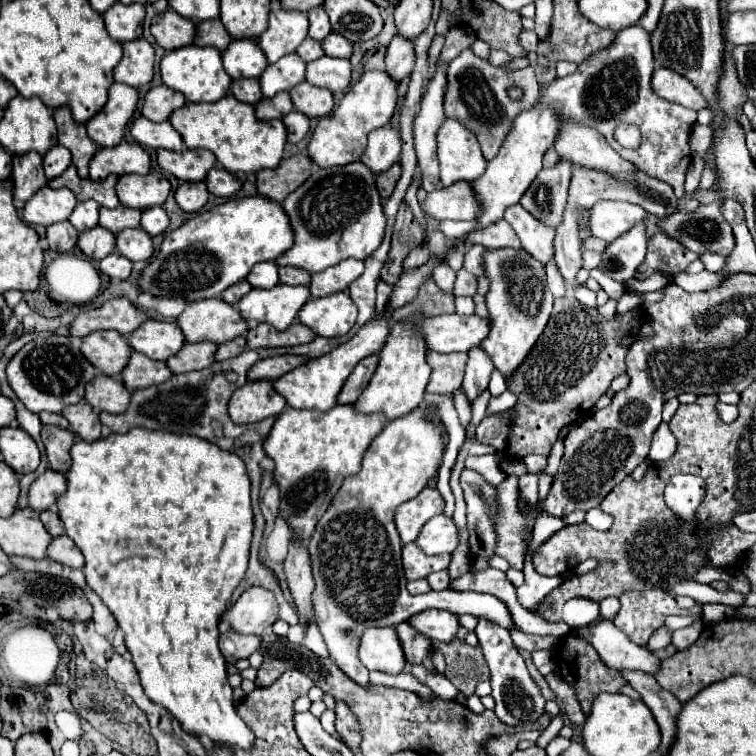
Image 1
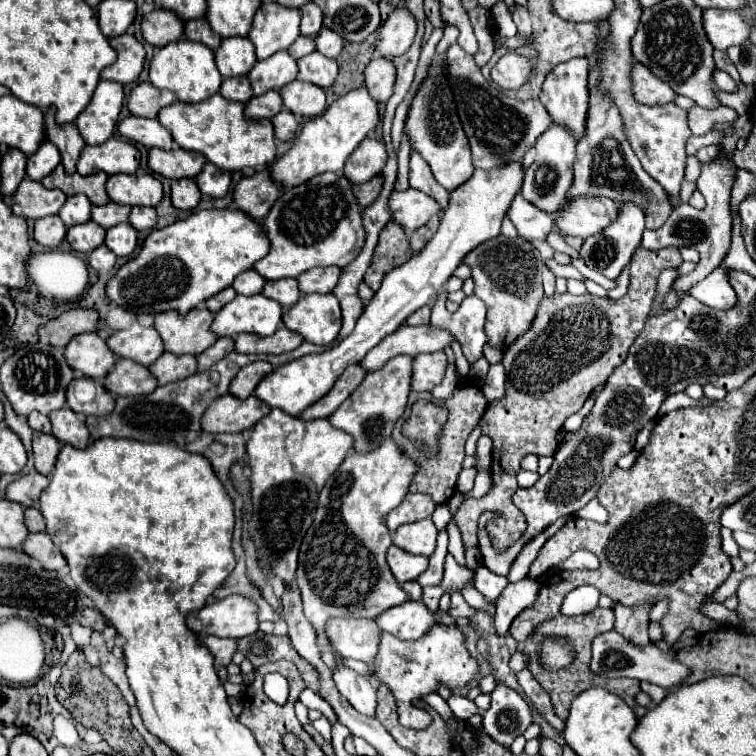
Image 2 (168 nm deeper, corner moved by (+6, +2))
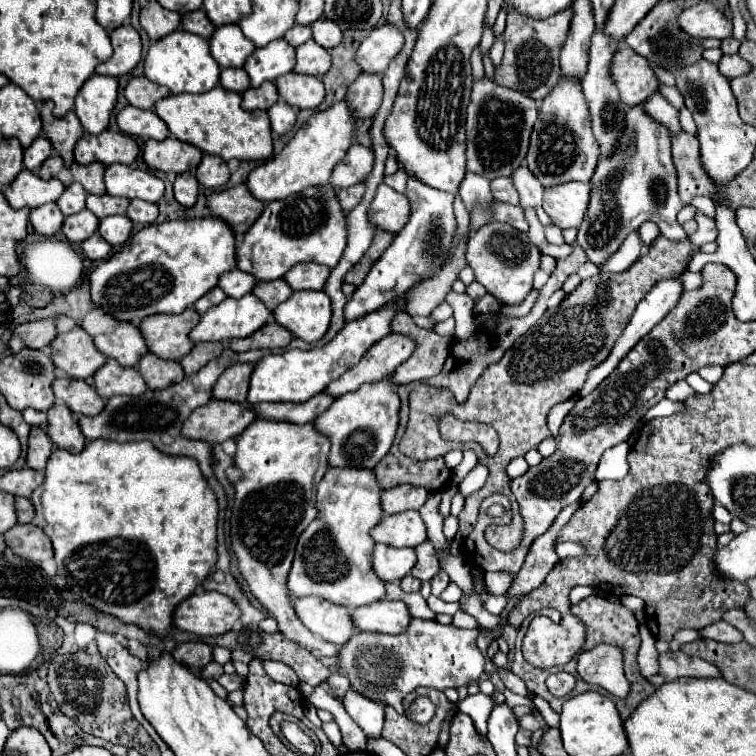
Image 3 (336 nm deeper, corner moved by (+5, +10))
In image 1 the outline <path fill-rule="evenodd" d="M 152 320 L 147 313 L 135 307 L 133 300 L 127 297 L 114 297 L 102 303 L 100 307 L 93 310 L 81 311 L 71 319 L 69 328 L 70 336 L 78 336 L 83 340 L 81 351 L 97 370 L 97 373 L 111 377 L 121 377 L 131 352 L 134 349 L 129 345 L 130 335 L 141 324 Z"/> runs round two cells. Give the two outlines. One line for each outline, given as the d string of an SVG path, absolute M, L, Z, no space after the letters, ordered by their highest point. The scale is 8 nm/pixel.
M114 297L93 310L81 311L71 319L70 336L85 337L94 331L113 330L130 338L141 324L152 320L127 297Z
M113 330L94 331L82 338L81 351L97 370L97 373L121 377L131 352L128 338Z

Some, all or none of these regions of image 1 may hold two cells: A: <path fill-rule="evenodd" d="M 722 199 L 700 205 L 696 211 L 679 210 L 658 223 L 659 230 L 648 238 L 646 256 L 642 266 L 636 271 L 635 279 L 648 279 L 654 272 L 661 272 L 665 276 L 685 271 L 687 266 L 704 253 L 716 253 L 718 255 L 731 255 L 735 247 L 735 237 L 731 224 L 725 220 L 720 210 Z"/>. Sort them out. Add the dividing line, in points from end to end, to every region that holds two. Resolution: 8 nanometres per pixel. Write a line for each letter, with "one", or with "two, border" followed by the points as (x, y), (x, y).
A: two, border (659, 230), (676, 238), (699, 256)

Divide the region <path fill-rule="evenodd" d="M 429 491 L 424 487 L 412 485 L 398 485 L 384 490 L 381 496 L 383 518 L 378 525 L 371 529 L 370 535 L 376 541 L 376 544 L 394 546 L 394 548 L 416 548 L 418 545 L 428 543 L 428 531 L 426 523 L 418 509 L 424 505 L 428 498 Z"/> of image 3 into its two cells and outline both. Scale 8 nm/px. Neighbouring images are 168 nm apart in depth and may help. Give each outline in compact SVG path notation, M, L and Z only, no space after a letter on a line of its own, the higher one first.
M407 484L384 490L381 496L383 516L418 510L424 505L428 494L429 491L426 491L424 487Z
M408 510L395 515L383 516L382 521L371 529L370 535L376 544L394 546L394 548L416 548L428 543L426 523L418 510Z

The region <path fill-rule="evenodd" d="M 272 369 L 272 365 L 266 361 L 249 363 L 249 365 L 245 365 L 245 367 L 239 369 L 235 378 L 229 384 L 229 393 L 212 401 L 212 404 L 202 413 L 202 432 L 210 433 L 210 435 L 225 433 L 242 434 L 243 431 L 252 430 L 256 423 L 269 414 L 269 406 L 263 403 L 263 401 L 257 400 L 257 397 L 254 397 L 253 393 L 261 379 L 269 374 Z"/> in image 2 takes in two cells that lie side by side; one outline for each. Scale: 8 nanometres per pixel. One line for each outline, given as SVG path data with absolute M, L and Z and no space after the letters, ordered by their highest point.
M256 361L245 365L245 367L239 369L235 378L231 380L228 394L237 397L237 399L247 399L247 397L253 395L255 387L272 369L272 365L266 361Z
M225 394L212 401L202 413L201 430L212 434L242 434L252 430L254 425L269 414L269 406L257 397L237 399Z

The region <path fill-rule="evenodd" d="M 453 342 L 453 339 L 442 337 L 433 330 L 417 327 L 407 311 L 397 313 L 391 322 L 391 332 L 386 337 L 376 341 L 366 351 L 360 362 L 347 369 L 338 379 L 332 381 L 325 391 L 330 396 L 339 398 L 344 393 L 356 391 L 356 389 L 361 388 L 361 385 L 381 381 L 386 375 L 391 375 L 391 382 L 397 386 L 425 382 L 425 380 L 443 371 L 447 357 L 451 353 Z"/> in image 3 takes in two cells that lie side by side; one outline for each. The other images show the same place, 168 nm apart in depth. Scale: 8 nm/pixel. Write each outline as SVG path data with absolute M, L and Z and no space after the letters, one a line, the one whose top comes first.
M407 311L396 314L391 322L391 332L403 333L416 342L414 353L391 374L393 384L415 385L443 371L447 357L451 353L453 339L442 337L433 330L417 327Z
M390 332L386 337L376 341L358 362L347 369L342 376L332 381L326 392L334 398L344 393L356 391L364 384L381 381L386 375L393 374L403 361L409 359L415 351L416 342L403 333Z

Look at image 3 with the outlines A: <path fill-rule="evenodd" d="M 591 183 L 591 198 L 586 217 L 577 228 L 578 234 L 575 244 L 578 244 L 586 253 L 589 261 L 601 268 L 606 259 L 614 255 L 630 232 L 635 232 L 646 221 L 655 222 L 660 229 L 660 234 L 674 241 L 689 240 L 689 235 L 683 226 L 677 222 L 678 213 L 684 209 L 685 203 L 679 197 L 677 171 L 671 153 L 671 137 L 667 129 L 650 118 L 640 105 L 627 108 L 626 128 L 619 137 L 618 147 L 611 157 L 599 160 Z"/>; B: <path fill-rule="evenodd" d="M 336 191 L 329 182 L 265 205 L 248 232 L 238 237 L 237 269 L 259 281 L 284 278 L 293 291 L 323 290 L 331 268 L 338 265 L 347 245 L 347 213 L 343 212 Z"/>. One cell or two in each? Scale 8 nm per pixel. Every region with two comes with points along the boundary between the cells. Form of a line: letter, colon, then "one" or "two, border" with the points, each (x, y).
A: one
B: two, border (331, 267), (317, 262), (298, 262), (283, 277)

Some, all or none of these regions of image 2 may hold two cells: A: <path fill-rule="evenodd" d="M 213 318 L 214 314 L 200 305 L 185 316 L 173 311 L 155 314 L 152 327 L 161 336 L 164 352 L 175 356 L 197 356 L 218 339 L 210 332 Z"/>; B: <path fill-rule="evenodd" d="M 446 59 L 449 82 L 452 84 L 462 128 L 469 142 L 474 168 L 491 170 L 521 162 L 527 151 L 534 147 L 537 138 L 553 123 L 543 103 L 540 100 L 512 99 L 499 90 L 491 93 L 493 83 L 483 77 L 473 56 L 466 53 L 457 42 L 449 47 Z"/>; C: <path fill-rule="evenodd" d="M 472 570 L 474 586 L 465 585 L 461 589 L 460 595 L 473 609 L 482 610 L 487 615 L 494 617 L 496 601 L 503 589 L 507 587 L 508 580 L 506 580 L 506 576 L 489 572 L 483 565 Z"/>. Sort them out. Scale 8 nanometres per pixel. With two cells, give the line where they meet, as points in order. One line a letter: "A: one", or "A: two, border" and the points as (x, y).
A: one
B: one
C: two, border (474, 586), (490, 604), (495, 606)

